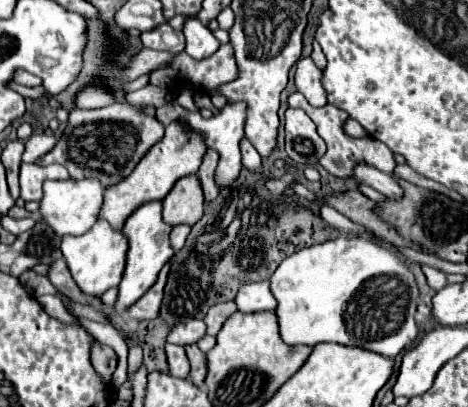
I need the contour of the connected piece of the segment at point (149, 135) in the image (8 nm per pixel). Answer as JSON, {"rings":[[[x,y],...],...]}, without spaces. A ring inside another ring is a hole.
{"rings":[[[110,104],[96,110],[72,110],[58,144],[36,162],[42,166],[62,164],[72,180],[96,178],[104,188],[108,188],[130,176],[140,158],[158,144],[162,136],[164,126],[156,118],[140,114],[136,106]]]}

